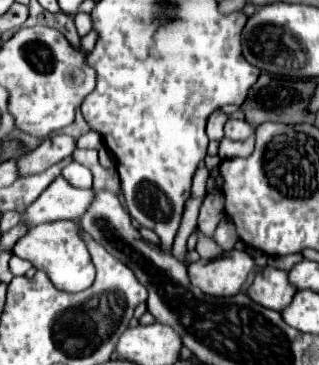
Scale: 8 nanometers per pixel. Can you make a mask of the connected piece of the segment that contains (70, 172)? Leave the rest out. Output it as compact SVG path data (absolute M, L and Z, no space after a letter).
M72 161L70 165L66 165L62 169L62 177L72 183L74 187L92 187L92 173L90 169L86 169L84 165L80 165L78 161Z

